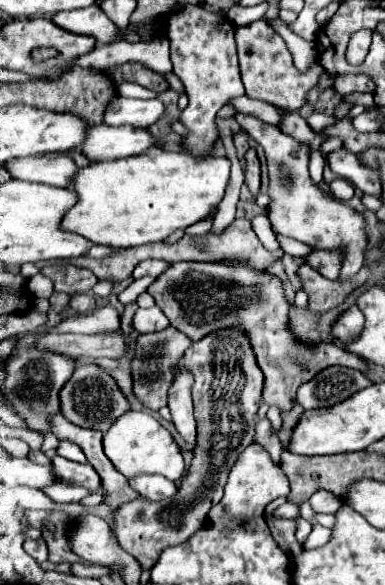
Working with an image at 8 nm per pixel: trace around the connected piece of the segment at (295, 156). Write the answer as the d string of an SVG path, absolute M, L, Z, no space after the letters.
M237 115L235 117L239 125L249 133L251 139L255 139L267 159L269 169L269 221L271 229L277 235L285 235L291 239L297 239L311 249L341 249L343 251L343 263L341 263L341 275L339 281L349 281L359 273L363 267L365 249L369 245L367 237L367 221L365 217L351 209L345 201L333 197L329 191L323 191L311 177L309 177L309 153L311 149L285 133L281 133L275 125L269 125L265 121L259 121L253 115Z

